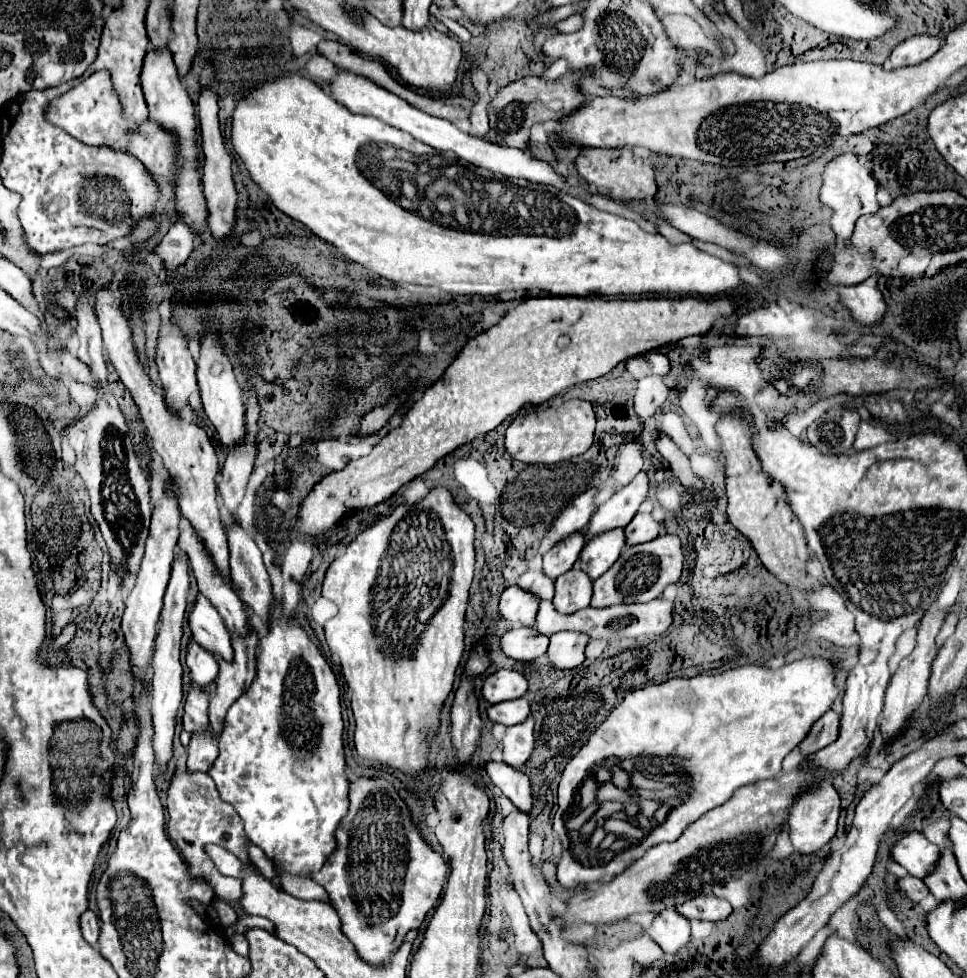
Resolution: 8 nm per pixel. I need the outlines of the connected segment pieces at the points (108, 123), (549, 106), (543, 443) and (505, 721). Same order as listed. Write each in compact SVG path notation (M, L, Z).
M97 71L89 75L77 87L69 89L65 95L53 99L45 109L45 119L83 143L111 143L111 147L127 147L139 161L147 163L147 169L151 169L159 185L171 181L177 161L175 137L163 131L151 119L147 123L141 123L139 127L123 123L123 117L119 115L119 99L115 99L115 89L111 87L111 75L107 75L107 71Z
M593 69L583 71L571 71L555 81L545 81L541 77L523 77L505 89L501 89L489 103L489 133L485 135L487 141L503 145L503 147L517 147L525 149L529 145L529 129L535 123L543 121L561 121L565 115L571 115L575 109L579 109L587 97L579 89L579 81L585 73L591 73Z
M569 399L555 413L553 419L541 421L537 413L519 413L505 431L505 447L511 457L523 463L561 463L563 459L571 459L575 455L585 453L593 443L595 431L595 413L593 405L585 399Z
M519 697L519 699L489 705L487 707L487 717L489 717L489 721L501 723L505 727L523 723L529 717L529 701L525 697Z

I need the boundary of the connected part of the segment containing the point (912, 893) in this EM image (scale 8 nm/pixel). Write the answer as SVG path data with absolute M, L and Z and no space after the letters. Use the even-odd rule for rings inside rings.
M911 875L899 879L899 889L901 889L911 901L915 901L915 903L921 901L921 899L925 899L925 897L929 895L927 885L925 885L921 879L915 879L915 877L911 877Z

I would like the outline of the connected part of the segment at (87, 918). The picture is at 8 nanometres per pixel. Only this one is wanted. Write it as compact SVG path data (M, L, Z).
M89 909L81 915L81 931L83 931L85 941L87 941L89 945L95 943L93 947L97 947L97 939L99 939L99 919L97 919L97 915L95 915L93 911L89 911Z

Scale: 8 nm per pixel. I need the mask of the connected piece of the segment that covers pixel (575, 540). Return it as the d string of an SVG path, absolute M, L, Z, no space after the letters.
M575 533L571 539L563 539L563 543L557 543L543 555L543 573L549 579L557 579L559 575L567 573L573 563L579 557L579 551L583 549L585 539L581 533Z

